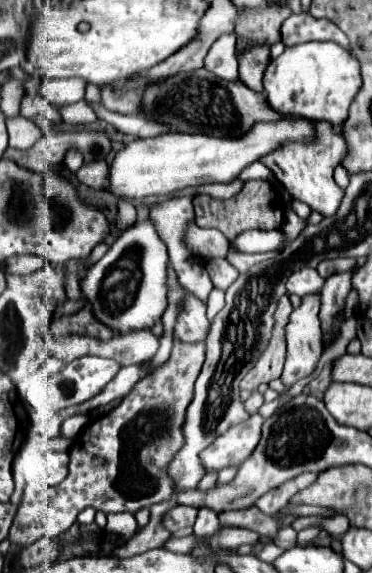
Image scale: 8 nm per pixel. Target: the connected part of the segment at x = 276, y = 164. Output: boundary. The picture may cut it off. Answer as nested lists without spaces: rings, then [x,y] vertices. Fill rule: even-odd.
[[[313,120],[313,126],[315,126],[315,142],[287,142],[283,150],[275,150],[275,154],[267,154],[267,158],[261,158],[261,162],[291,192],[295,200],[309,204],[311,210],[321,212],[323,216],[333,216],[343,198],[343,190],[325,190],[325,188],[335,188],[333,170],[337,162],[341,162],[341,158],[347,154],[347,148],[343,138],[331,126],[331,122]]]

